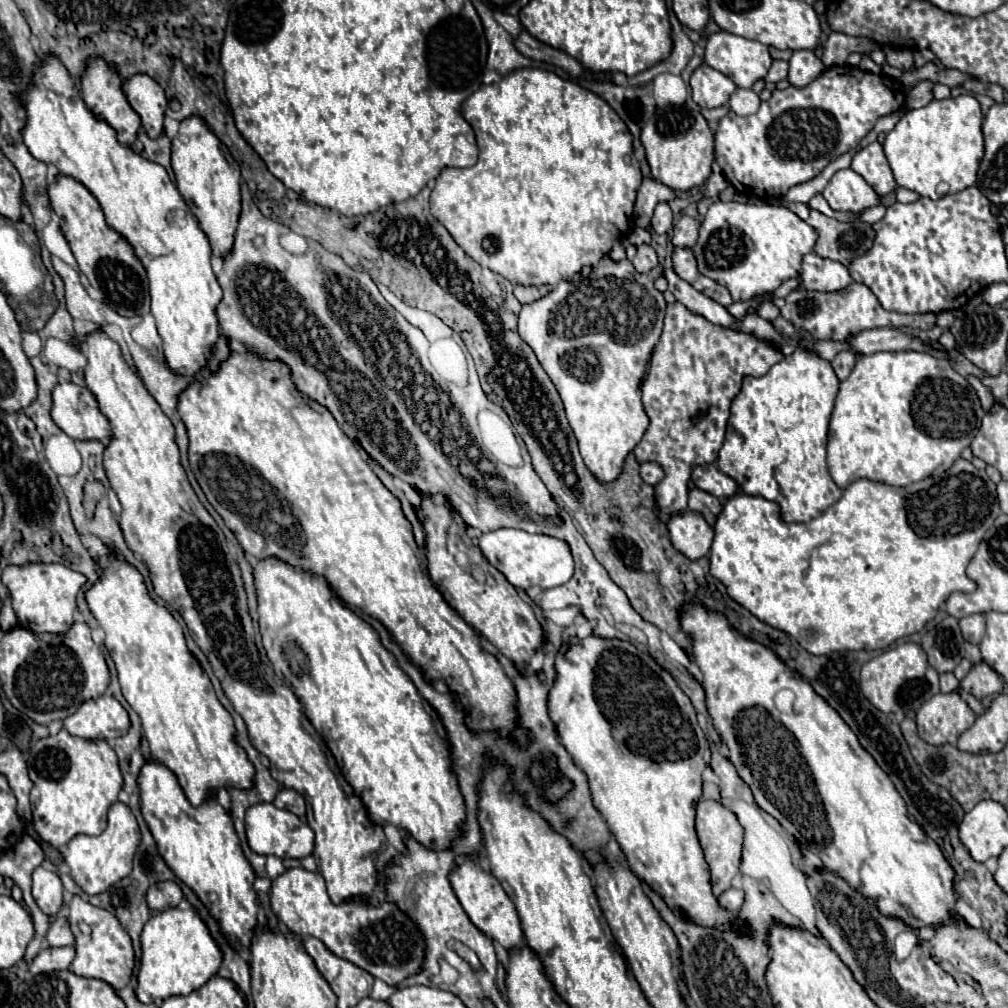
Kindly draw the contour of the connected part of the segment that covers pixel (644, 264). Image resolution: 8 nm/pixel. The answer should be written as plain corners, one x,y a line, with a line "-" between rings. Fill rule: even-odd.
649,244
637,246
637,254
633,258
633,266
635,266
637,272
649,272
653,266
657,266
657,254
655,254
653,246
649,246

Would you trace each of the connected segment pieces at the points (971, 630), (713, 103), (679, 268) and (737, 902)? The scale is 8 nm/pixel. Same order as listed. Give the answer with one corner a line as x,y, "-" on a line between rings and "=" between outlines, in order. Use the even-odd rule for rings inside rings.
971,614
971,616
965,616
959,620
959,626
961,626
961,632
963,632
963,638
971,644
979,644
981,638
983,638
983,632
985,632
985,618
983,614
=
701,64
693,74
691,74
691,94
693,100
701,108
717,108
729,102
729,96
735,92
735,82
725,76
723,72
=
689,248
685,250
675,250
673,256
671,256
671,262
673,262
673,270
679,278
683,278
685,282
693,284
693,280
699,276
697,268
695,268
695,258
693,258
693,252
=
731,888
723,892
723,896
719,896
719,904
731,912
739,912
743,908
743,902
745,902
745,892
737,888

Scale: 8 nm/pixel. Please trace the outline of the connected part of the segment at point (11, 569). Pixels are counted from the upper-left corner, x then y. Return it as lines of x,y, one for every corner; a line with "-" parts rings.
27,564
7,566
3,570
3,582
11,592
13,610
21,628
31,630
35,634
65,634
73,626
73,614
77,610
77,592
83,588
87,578
63,564

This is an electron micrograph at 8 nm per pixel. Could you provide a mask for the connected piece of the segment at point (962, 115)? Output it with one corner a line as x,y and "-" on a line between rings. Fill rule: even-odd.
967,94
947,100
933,100
929,106
905,114
883,142
883,150
897,186
931,200
973,186
977,180
979,162
983,158
981,122
983,114
979,102

